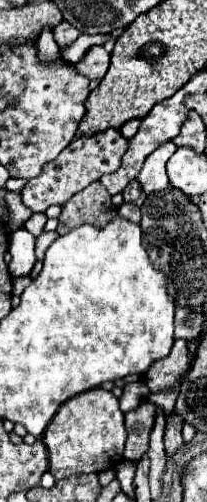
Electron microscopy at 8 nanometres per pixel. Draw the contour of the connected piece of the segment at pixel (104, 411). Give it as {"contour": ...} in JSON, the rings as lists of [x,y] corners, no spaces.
{"contour":[[[93,388],[73,396],[73,400],[59,408],[49,428],[43,432],[43,442],[49,450],[49,472],[61,480],[77,472],[97,474],[115,468],[123,460],[123,446],[127,438],[123,422],[125,418],[119,408],[119,400],[111,392]]]}

